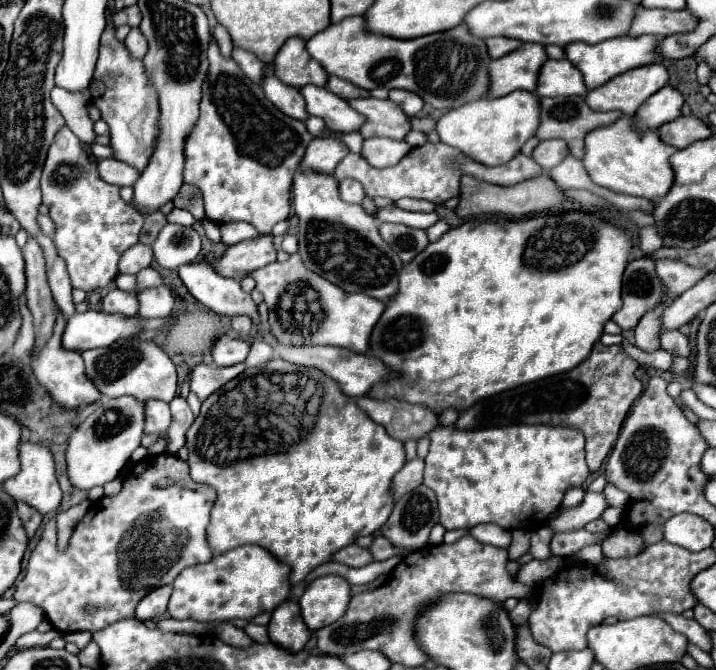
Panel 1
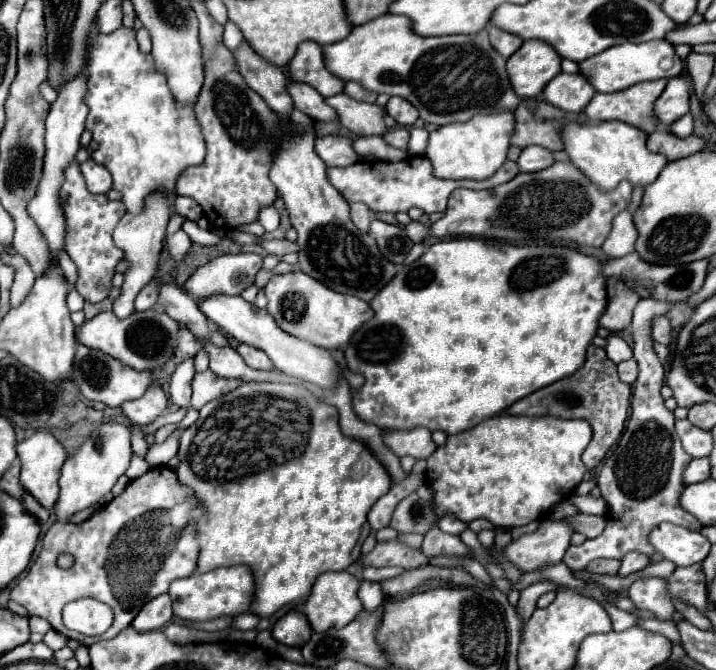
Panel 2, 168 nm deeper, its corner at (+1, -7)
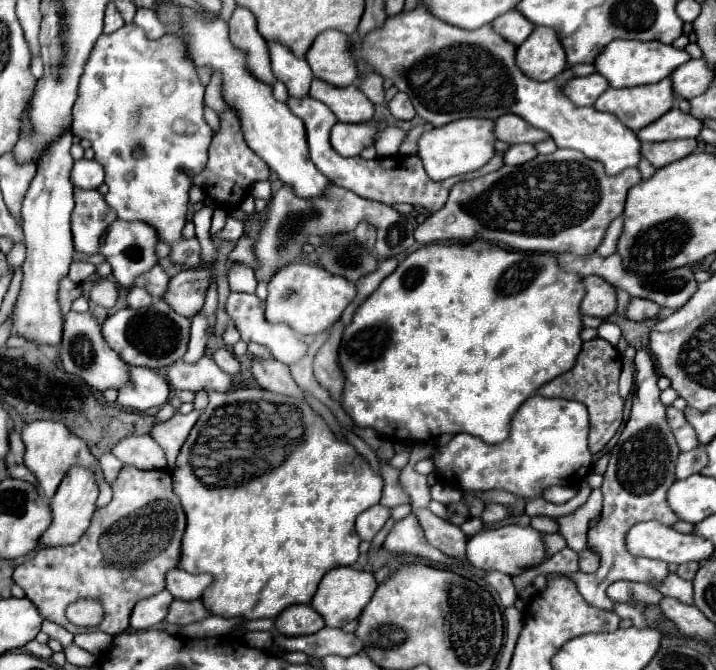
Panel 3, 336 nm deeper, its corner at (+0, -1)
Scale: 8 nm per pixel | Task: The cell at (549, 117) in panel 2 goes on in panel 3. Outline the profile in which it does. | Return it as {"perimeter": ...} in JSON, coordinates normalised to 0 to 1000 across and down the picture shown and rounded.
{"perimeter":[[[704,170],[704,173],[698,173],[693,179],[690,200],[693,200],[696,209],[704,209],[709,215],[729,215],[729,212],[749,215],[749,212],[760,212],[760,209],[768,206],[763,197],[740,188],[732,176],[726,176],[721,170]]]}

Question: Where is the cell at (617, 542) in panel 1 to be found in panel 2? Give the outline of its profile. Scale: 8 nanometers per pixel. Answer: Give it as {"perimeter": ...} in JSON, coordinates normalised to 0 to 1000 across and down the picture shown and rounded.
{"perimeter":[[[825,836],[825,842],[820,842],[817,851],[828,854],[828,857],[862,857],[867,839],[862,836]]]}

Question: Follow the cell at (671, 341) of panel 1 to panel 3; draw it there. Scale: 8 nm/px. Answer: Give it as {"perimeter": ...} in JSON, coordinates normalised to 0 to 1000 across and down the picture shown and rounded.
{"perimeter":[[[883,445],[874,472],[880,478],[897,481],[897,478],[919,478],[919,466],[922,466],[919,454],[905,451],[905,448],[894,448],[894,445]]]}

